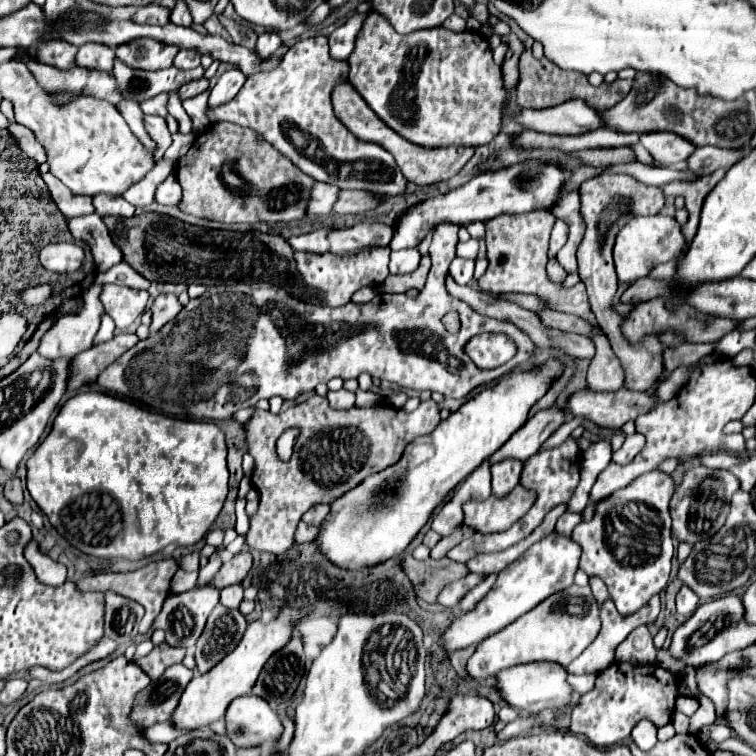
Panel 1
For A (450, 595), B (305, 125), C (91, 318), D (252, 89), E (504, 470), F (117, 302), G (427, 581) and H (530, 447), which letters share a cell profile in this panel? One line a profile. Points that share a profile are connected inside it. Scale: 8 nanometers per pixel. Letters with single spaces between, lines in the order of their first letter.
A
B D
C
E
F
G
H

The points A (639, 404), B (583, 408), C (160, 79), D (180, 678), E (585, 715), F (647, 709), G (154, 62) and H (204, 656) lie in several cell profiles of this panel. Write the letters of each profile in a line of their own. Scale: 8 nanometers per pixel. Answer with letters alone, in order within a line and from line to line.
A B
C
D
E F
G
H

